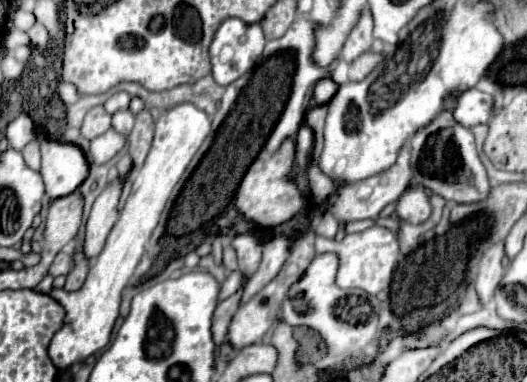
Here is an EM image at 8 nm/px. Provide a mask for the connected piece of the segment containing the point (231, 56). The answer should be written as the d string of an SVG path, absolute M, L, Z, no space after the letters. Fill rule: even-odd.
M226 19L218 31L216 37L210 45L210 61L212 61L212 75L216 79L218 85L230 85L232 81L236 81L238 77L242 77L248 69L252 69L252 65L256 65L256 61L262 57L266 39L264 33L260 29L258 23L248 25L240 19Z

